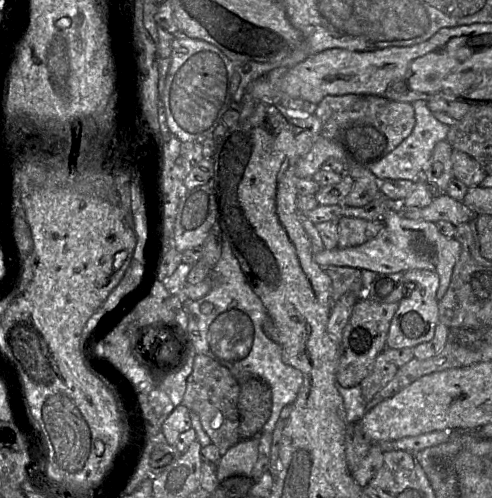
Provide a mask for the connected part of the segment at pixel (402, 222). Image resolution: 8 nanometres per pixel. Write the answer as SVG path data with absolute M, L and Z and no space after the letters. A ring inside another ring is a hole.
M399 208L386 210L384 229L364 244L328 250L315 254L314 259L320 266L348 266L371 270L375 273L398 273L412 269L425 269L438 274L439 287L436 293L440 301L445 295L452 278L453 269L461 254L461 244L454 238L445 236L434 222L405 218Z

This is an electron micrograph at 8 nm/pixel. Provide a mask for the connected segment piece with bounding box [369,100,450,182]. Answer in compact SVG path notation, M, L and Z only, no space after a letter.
M416 100L412 103L415 110L415 126L411 134L404 139L395 149L380 161L370 166L369 170L379 179L406 179L417 181L429 162L435 145L447 138L450 127L433 115L427 101Z

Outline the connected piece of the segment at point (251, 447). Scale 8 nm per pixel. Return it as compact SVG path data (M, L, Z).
M259 436L241 439L221 456L215 469L218 481L232 475L251 475L258 457Z

